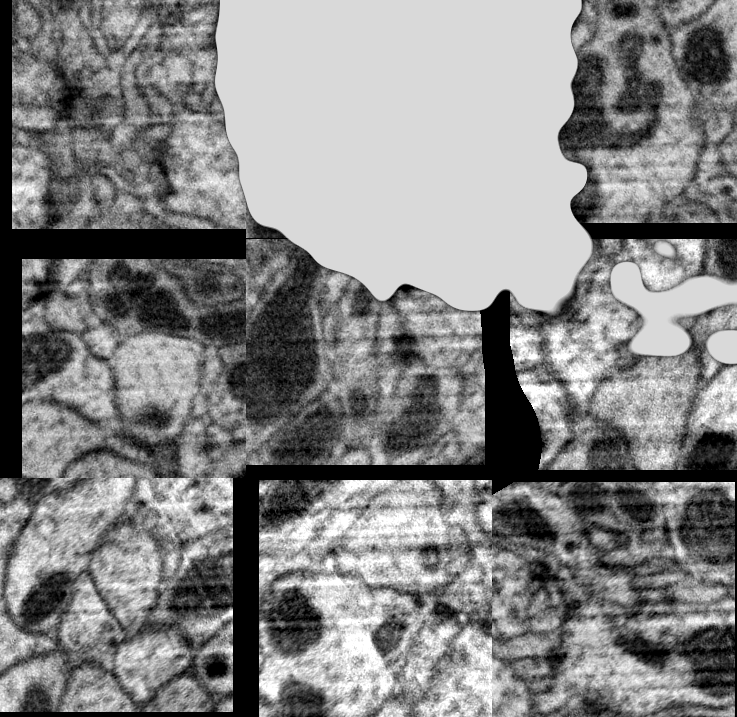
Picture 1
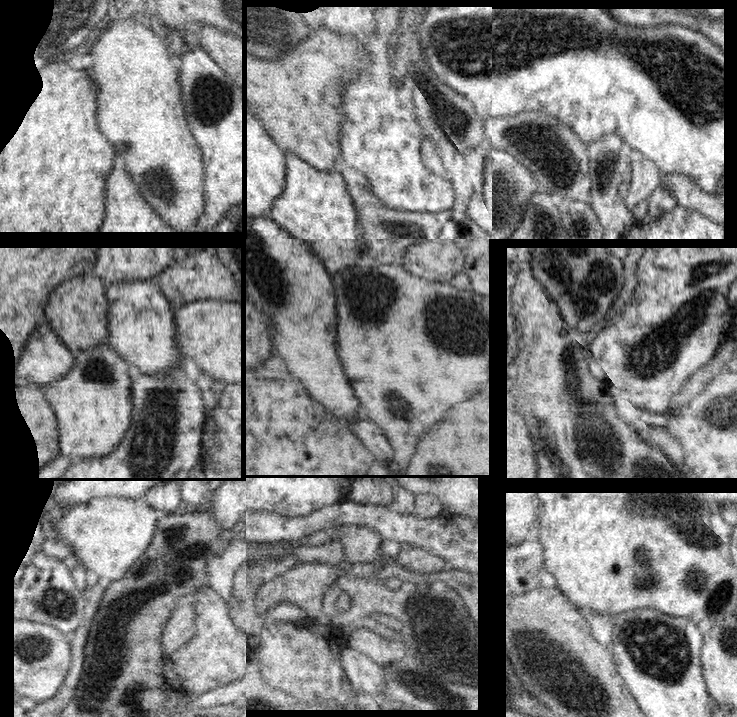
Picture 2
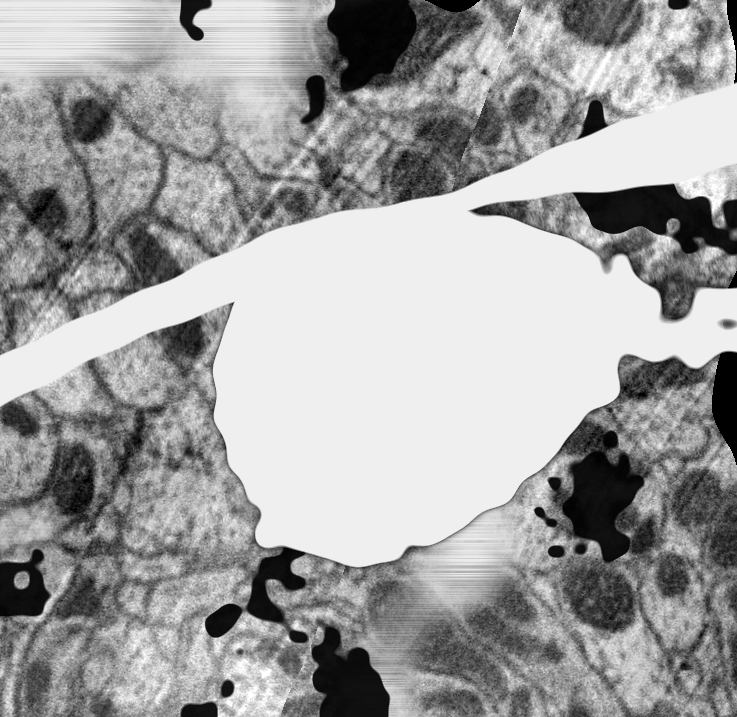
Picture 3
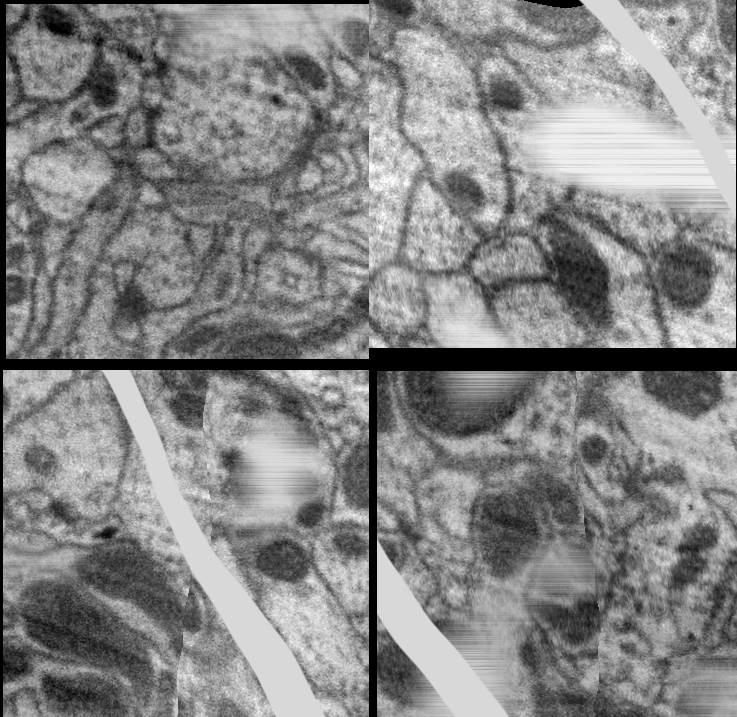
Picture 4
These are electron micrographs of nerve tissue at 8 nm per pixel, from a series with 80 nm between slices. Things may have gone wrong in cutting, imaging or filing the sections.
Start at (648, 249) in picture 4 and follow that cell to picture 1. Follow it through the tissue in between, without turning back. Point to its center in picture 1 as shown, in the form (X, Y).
(736, 323)

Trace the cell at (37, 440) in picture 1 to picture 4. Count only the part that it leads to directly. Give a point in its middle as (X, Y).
(54, 51)

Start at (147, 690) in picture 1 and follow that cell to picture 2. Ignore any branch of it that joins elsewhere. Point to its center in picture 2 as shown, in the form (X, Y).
(142, 329)

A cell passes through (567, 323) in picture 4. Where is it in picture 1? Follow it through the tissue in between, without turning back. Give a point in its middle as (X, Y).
(126, 568)

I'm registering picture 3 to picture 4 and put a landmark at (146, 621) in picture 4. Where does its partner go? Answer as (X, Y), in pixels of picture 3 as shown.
(502, 625)

